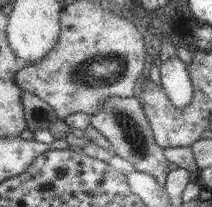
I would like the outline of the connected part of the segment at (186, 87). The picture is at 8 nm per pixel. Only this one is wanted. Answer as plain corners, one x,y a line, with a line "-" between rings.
177,55
161,64
161,85
177,110
185,108
193,100
194,90
188,67

